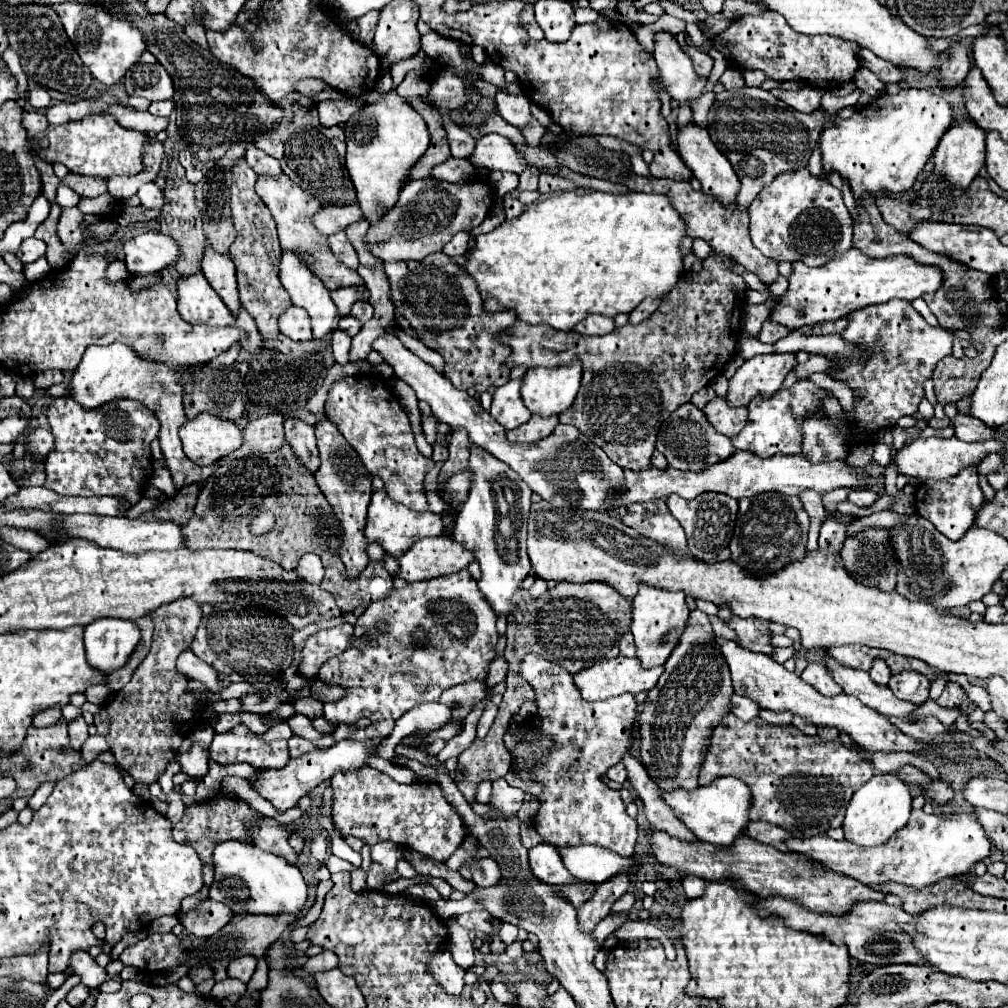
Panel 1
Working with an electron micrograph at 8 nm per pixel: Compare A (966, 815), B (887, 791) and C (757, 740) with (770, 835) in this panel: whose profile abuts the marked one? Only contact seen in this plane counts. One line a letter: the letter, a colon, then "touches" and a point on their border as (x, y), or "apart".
A: touches (784, 843)
B: apart
C: touches (773, 825)

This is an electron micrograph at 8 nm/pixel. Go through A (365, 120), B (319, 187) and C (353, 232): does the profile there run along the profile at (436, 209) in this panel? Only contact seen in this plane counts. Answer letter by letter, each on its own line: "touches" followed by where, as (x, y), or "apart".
A: touches (392, 205)
B: apart
C: touches (365, 234)

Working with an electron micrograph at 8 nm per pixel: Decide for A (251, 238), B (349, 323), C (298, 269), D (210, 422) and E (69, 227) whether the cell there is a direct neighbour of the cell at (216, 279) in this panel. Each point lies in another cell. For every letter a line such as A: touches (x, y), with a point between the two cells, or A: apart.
A: touches (236, 279)
B: apart
C: apart
D: apart
E: apart

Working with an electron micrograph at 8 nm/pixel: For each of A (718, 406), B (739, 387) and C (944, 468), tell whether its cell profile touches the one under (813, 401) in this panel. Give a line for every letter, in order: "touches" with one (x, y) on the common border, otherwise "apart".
A: touches (745, 423)
B: touches (764, 397)
C: apart

